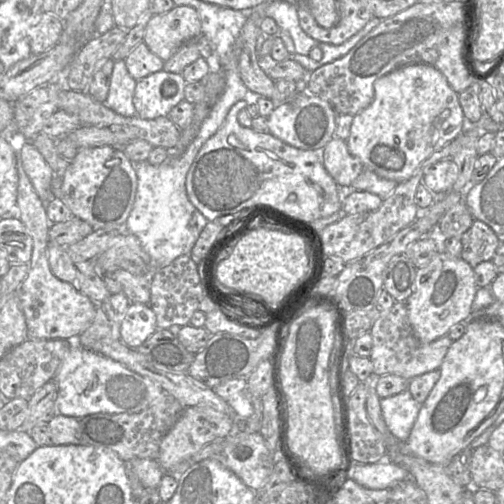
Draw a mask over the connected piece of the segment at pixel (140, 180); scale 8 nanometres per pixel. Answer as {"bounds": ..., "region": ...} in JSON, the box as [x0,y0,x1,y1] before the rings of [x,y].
{"bounds":[124,79,250,267],"region":[[[233,79],[233,82],[225,83],[223,93],[201,124],[197,136],[183,151],[169,150],[170,158],[159,165],[152,165],[146,160],[135,163],[136,196],[124,227],[128,232],[138,237],[143,251],[150,259],[150,264],[164,267],[181,255],[190,255],[208,220],[187,196],[185,186],[187,173],[203,144],[224,123],[231,107],[248,98],[249,94],[250,92],[242,79]]]}

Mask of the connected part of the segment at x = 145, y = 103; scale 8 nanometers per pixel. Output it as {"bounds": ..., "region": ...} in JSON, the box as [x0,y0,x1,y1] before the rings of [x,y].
{"bounds":[133,72,187,119],"region":[[[154,72],[137,80],[133,104],[143,119],[167,117],[170,110],[185,99],[187,82],[180,73]]]}

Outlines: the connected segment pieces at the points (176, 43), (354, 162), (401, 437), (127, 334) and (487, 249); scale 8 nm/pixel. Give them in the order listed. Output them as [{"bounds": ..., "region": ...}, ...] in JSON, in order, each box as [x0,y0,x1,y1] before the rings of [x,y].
[{"bounds":[143,5,200,61],"region":[[[182,5],[167,13],[153,15],[147,22],[143,42],[151,52],[166,61],[180,46],[200,35],[198,12],[191,6]]]},{"bounds":[323,137,365,186],"region":[[[335,137],[323,148],[323,164],[334,181],[341,186],[351,186],[365,170],[361,161],[349,152],[346,141]]]},{"bounds":[380,390,422,442],"region":[[[408,390],[381,398],[380,406],[385,424],[390,433],[400,442],[405,442],[411,433],[422,404]]]},{"bounds":[120,303,157,348],"region":[[[130,303],[120,323],[120,340],[137,348],[157,329],[156,315],[148,304]]]},{"bounds":[461,219,500,268],"region":[[[474,219],[472,226],[462,235],[461,258],[472,268],[483,261],[491,261],[500,240],[484,222]]]}]

